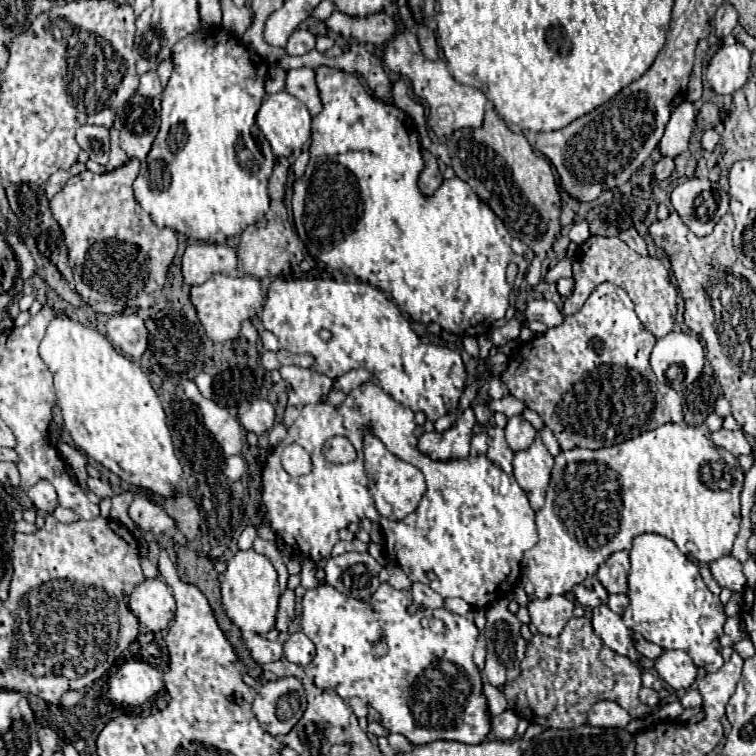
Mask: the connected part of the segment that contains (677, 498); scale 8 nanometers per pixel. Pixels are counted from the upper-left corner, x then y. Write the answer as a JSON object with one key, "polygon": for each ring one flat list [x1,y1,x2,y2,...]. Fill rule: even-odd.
{"polygon":[[666,423,654,431,646,431,634,439,628,439,626,443,614,445,614,447,604,447,598,451,590,451,590,449,572,449,572,451,562,451,556,457,556,465,552,469,552,481,548,487,548,495,546,495,546,505,542,507,542,511,536,513,536,529,538,529,538,543,528,549,522,557,522,575,528,577,536,589,536,597,538,599,546,599,550,595,564,595,568,591,572,591,576,585,580,585,586,577,596,575,598,567,616,551,622,549,630,549,632,547,632,539,636,535,642,533,658,533,664,535,668,539,672,539,678,549,684,555,692,555,696,561,700,563,712,563,724,555,730,555,732,551,732,543,740,531,740,491,744,487,744,471,738,463,738,459,730,453,730,451,722,451,718,449,700,427,690,427,690,425,676,425,676,423]]}

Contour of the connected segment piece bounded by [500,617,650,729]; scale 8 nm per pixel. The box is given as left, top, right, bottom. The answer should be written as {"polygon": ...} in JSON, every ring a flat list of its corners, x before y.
{"polygon":[[572,617,558,637,536,633,526,643,520,675,500,689,508,701,508,709,528,723,538,723,544,729,574,729,586,723,590,707,602,699,616,701,634,719,650,715,650,707,638,699,640,687,642,671,638,665,606,647,594,633,590,619]]}

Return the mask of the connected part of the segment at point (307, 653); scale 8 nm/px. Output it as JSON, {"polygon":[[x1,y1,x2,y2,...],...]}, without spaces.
{"polygon":[[302,631,292,633,284,643,284,657,290,663,306,667,314,659,314,643]]}

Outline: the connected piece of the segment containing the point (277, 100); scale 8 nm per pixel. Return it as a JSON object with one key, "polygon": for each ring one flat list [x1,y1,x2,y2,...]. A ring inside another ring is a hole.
{"polygon":[[286,91,270,95,256,113,256,123,276,157,288,157,310,139,310,113,306,105]]}

